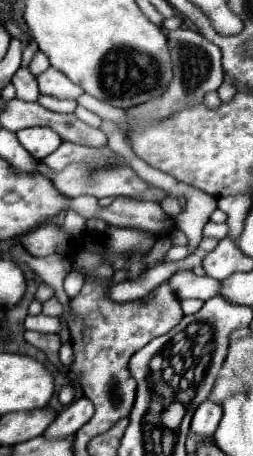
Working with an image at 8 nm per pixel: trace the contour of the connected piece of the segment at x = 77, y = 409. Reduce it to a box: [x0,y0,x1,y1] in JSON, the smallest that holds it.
[44,396,94,440]

